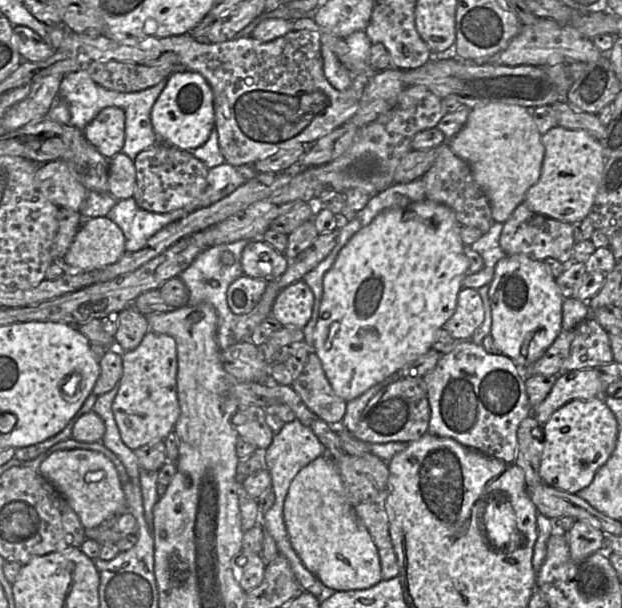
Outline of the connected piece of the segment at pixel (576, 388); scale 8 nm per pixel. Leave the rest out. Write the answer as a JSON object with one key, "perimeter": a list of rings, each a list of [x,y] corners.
{"perimeter":[[[584,368],[558,374],[545,400],[532,411],[543,426],[560,407],[573,400],[589,400],[600,396],[600,375],[596,368]]]}

